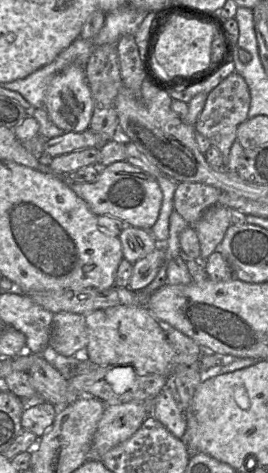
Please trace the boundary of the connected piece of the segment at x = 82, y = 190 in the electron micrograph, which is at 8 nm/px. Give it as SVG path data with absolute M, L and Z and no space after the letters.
M127 161L114 162L101 167L95 182L78 183L69 175L58 175L74 193L83 199L97 216L109 215L122 220L127 225L150 230L156 223L162 205L163 193L156 178Z

